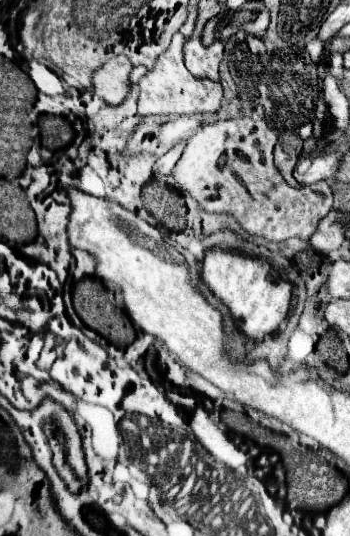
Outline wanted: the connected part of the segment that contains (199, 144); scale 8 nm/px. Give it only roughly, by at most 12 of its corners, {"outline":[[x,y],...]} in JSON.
{"outline":[[258,113],[202,127],[172,187],[250,237],[310,241],[328,181],[292,189]]}

